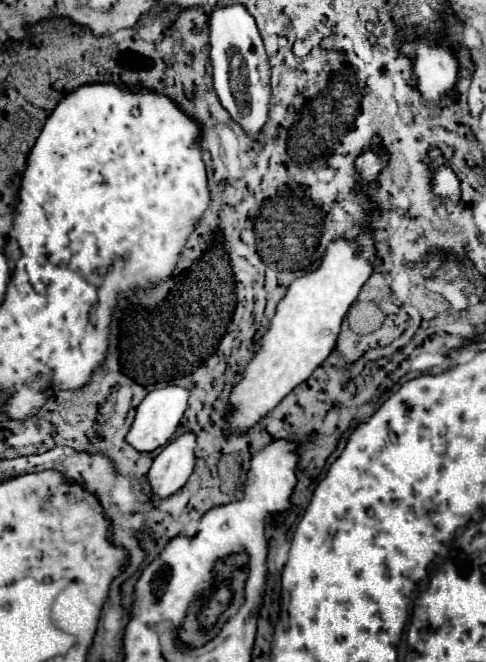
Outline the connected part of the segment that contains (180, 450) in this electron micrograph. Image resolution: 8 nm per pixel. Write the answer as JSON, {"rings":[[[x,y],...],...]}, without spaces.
{"rings":[[[192,431],[174,437],[154,459],[148,473],[152,495],[164,499],[176,493],[194,471],[196,465],[196,435]]]}

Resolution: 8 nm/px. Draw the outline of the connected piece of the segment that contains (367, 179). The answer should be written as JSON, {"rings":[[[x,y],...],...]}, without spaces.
{"rings":[[[384,149],[366,151],[366,153],[362,153],[362,155],[356,159],[356,169],[360,171],[362,183],[364,183],[364,187],[366,187],[368,191],[376,187],[374,181],[376,181],[376,177],[378,177],[378,173],[382,171],[382,167],[386,165],[386,161],[388,161],[388,155],[386,155]]]}

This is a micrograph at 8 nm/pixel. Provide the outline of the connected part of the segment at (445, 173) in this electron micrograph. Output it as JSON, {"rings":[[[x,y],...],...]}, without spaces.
{"rings":[[[438,149],[428,153],[430,157],[430,167],[434,173],[434,183],[432,183],[432,191],[438,197],[446,197],[450,201],[458,201],[460,199],[460,181],[456,177],[456,173],[448,167],[448,163],[442,159],[442,153]]]}

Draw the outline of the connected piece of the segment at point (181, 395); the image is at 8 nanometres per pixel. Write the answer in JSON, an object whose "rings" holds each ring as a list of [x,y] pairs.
{"rings":[[[176,385],[160,387],[160,389],[154,389],[152,393],[148,393],[146,399],[138,405],[138,413],[136,413],[134,425],[132,425],[126,441],[132,447],[136,447],[138,451],[154,451],[158,447],[164,447],[180,425],[180,419],[182,419],[186,403],[188,403],[188,395],[190,395],[188,389],[176,387]]]}

